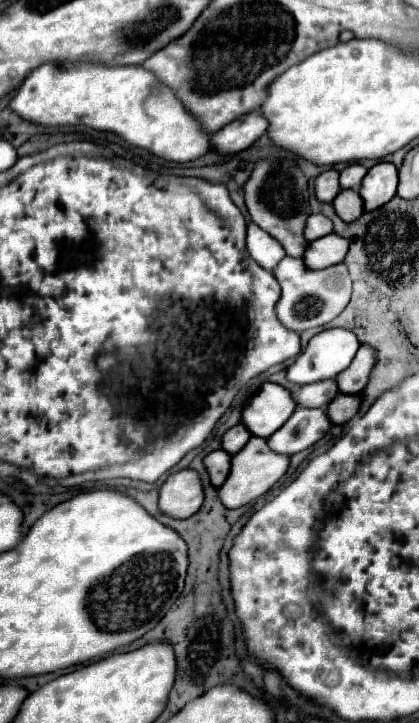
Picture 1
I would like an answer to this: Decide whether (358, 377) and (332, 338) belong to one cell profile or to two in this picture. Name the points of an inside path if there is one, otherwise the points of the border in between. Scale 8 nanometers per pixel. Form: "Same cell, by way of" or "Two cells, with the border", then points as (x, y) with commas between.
Two cells, with the border (335, 379), (336, 375), (339, 375), (351, 366), (361, 344)

